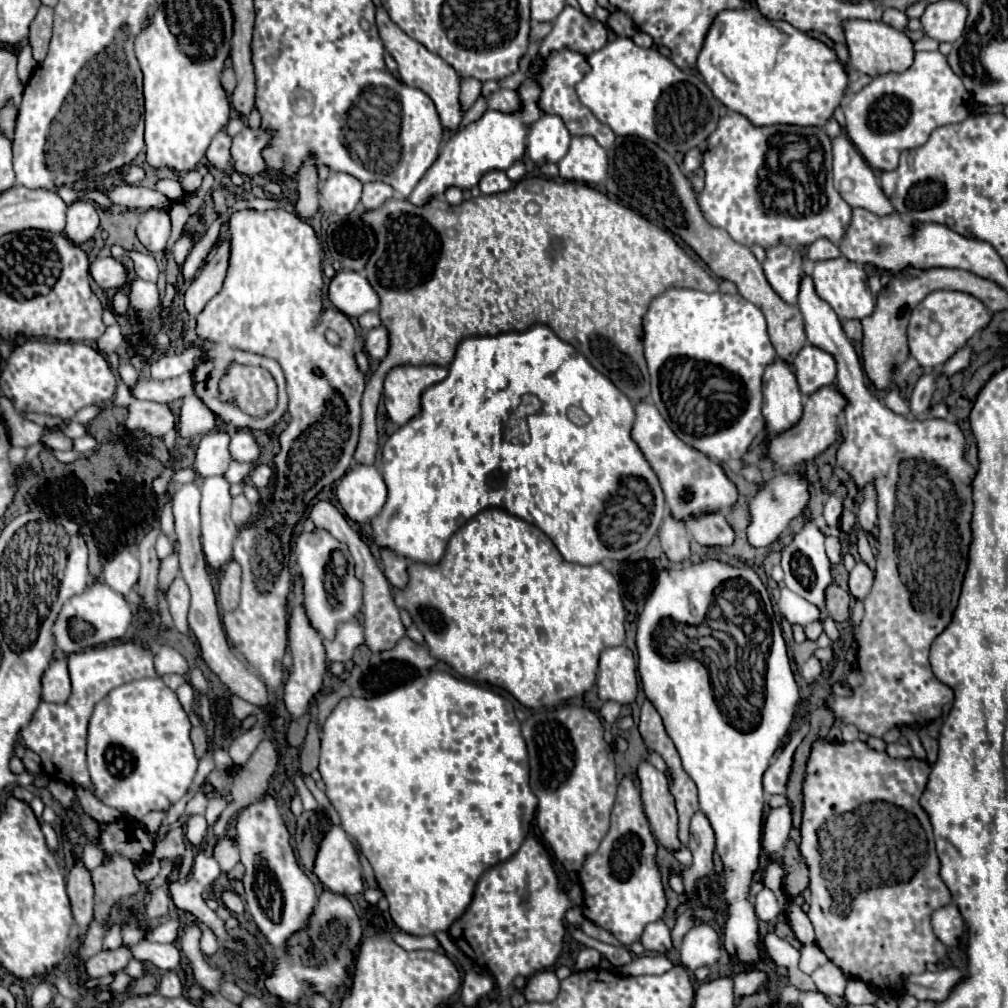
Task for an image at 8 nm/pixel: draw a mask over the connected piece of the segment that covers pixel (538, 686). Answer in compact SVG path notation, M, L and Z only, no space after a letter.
M486 508L478 512L466 526L462 526L448 542L448 548L438 564L420 564L410 562L408 564L408 584L402 590L394 590L394 602L400 610L406 610L412 618L412 622L418 626L418 630L424 634L424 640L428 644L430 656L436 660L446 662L452 670L456 670L460 676L482 682L488 686L502 688L510 692L520 704L528 708L554 708L560 702L566 702L574 696L582 696L588 692L596 682L598 672L598 656L608 646L620 646L624 644L624 622L626 622L626 610L620 600L620 586L618 580L602 566L580 566L574 562L568 562L560 556L558 548L552 544L552 540L534 524L528 524L526 520L508 514L502 508Z

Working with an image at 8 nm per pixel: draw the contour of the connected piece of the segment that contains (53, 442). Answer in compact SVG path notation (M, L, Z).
M50 430L44 438L42 438L50 448L54 448L54 450L70 450L72 448L72 440L70 438L66 438L62 432L58 432L58 430Z

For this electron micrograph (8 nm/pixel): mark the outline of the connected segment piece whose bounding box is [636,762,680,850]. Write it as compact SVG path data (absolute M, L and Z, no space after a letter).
M640 762L636 776L640 780L644 812L650 820L654 836L662 842L666 850L678 850L678 814L666 774L658 772L650 762Z

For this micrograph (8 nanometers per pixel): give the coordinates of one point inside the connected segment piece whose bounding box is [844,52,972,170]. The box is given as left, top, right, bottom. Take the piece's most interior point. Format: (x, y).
(895, 112)

